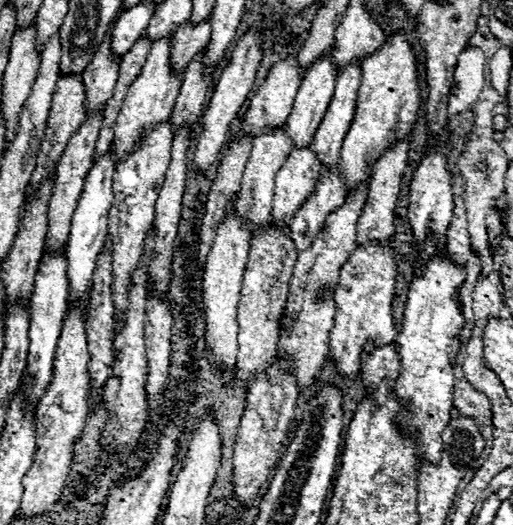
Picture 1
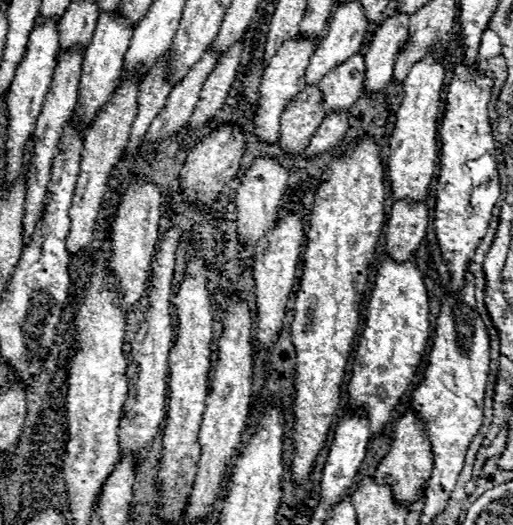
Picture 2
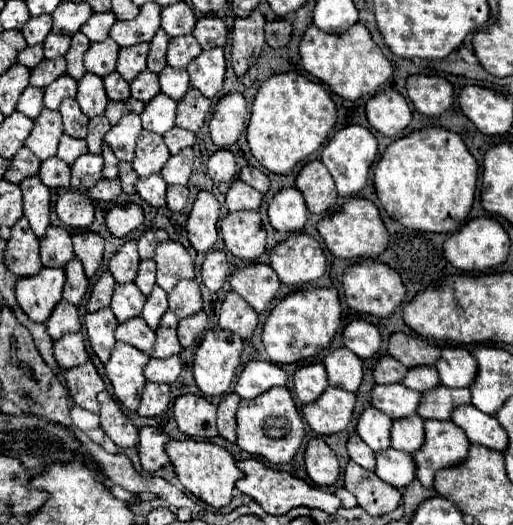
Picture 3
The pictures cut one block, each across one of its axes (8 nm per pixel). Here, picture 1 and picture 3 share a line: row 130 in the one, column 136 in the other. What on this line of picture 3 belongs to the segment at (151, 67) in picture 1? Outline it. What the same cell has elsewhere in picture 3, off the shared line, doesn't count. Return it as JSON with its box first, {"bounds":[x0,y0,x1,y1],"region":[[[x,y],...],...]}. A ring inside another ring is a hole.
{"bounds":[104,112,142,162],"region":[[[128,112],[120,118],[118,124],[114,124],[104,140],[110,144],[112,152],[116,154],[118,160],[126,160],[132,162],[134,158],[134,148],[136,148],[136,140],[142,132],[142,124],[140,124],[140,116],[134,112]]]}

